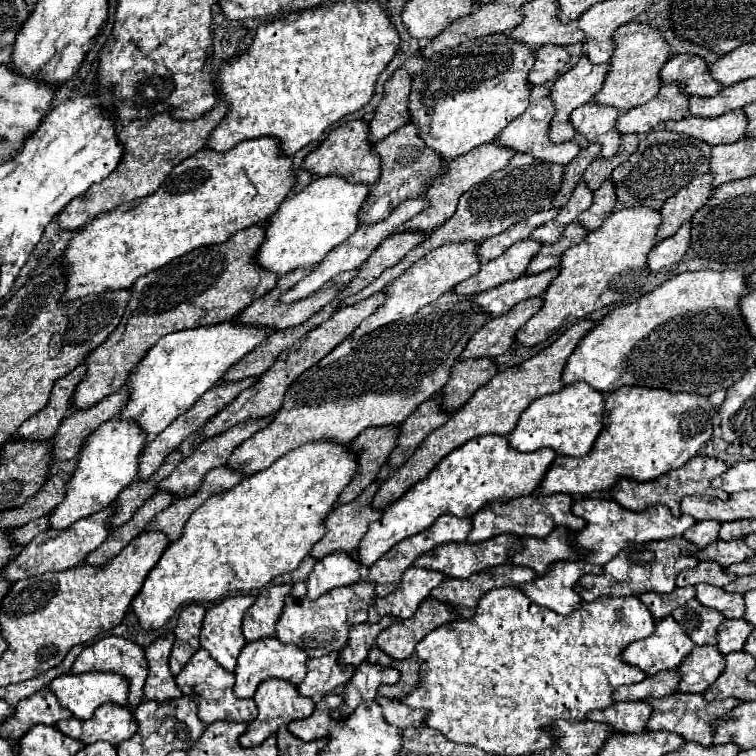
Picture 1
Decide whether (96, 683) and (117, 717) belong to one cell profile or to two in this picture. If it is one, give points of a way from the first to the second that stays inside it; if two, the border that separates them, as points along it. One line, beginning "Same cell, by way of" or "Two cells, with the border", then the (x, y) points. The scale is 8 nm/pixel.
Two cells, with the border (73, 717), (78, 718), (78, 720), (89, 720), (102, 704), (107, 703), (129, 707)

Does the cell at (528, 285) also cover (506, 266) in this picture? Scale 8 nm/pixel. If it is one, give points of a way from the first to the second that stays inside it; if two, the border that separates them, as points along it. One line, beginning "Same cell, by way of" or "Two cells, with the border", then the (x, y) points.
Two cells, with the border (472, 298), (475, 295), (494, 289), (496, 286), (501, 286), (510, 280), (517, 280), (527, 274)

